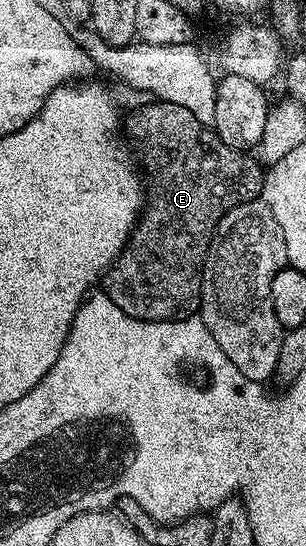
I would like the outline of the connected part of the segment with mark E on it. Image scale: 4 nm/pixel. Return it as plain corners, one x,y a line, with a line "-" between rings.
154,99
151,104
145,104
142,108
134,107
128,113
129,117
124,117
123,132
131,141
132,147
135,149
136,159
139,161
140,171
143,173
144,183
147,185
147,199
144,201
141,209
141,215
137,225
133,227
133,234
129,241
125,243
125,247
120,249
117,254
117,261
105,271
103,277
103,291
107,298
111,298
111,302
115,302
115,306
119,306
119,310
123,310
123,314
131,314
131,318
139,318
140,320
151,320
154,322
176,322
186,319
200,309
201,306
201,272
205,268
205,256
209,252
209,243
213,241
213,234
217,231
221,219
230,212
235,206
239,206
248,200
256,200
262,195
264,186
264,178
266,169
262,167
256,159
254,161
252,155
246,154
244,151
227,146
217,137
217,133
212,127
203,125
187,110
184,106
177,106
174,102

